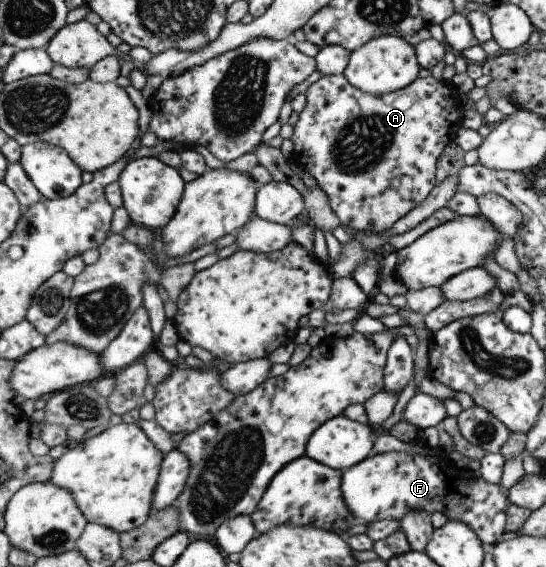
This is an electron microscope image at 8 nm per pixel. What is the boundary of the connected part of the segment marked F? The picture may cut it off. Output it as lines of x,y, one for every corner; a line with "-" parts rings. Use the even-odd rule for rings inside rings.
421,444
419,452
388,451
365,457
360,463
341,472
340,491
348,511
361,523
370,523
378,520
399,521
406,513
412,510
422,510
429,516
432,513
442,513
447,520
456,520
465,523
477,535
483,545
490,545
490,549
500,542
505,531
505,509
510,505
505,491
498,484
482,479
480,475
461,471
455,466
448,465
440,457
428,455
428,447

